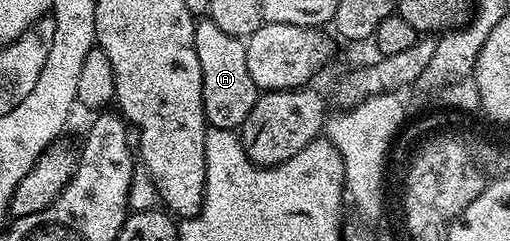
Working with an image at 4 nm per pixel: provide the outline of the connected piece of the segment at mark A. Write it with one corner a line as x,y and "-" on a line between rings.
208,17
198,20
194,27
195,51
199,56
200,71
203,75
206,124
212,130
236,130
247,119
261,94
248,72
245,44
225,33

